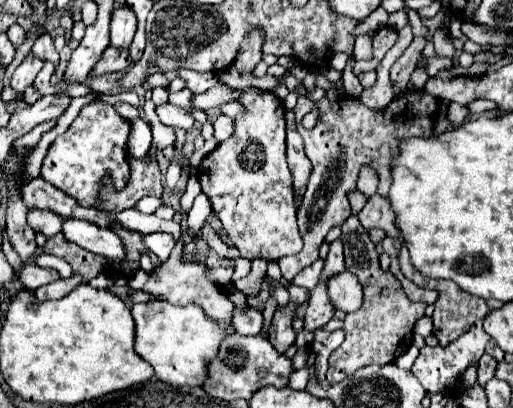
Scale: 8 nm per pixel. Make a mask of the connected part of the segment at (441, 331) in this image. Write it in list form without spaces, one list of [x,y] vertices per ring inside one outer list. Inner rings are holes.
[[[402,242],[402,250],[400,250],[398,260],[400,260],[400,268],[402,268],[402,272],[404,272],[404,276],[406,276],[408,280],[412,280],[414,284],[418,284],[418,286],[422,286],[422,288],[434,288],[434,290],[440,292],[440,298],[438,298],[438,302],[434,304],[436,310],[434,310],[434,316],[432,316],[432,320],[434,320],[434,336],[440,340],[440,346],[446,346],[446,344],[450,344],[452,340],[456,340],[458,336],[462,336],[464,332],[468,332],[470,326],[472,326],[476,320],[482,320],[482,318],[490,312],[490,308],[486,306],[486,300],[482,300],[482,298],[478,298],[478,296],[474,296],[474,294],[462,292],[462,290],[458,288],[458,284],[454,284],[454,282],[450,282],[450,280],[434,280],[434,278],[422,276],[422,274],[410,264],[410,256],[408,256],[408,252],[406,252],[404,242]]]

